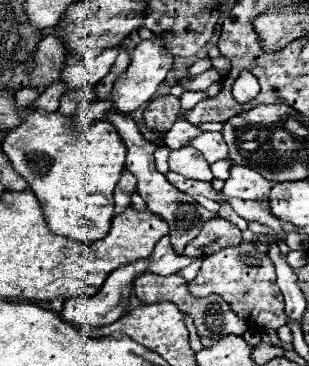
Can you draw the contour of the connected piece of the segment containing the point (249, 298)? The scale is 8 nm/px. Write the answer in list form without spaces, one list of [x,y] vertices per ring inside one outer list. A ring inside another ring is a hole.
[[[241,242],[238,246],[231,246],[225,250],[219,250],[219,254],[211,254],[203,258],[201,270],[193,282],[189,282],[189,290],[195,296],[209,296],[219,294],[223,300],[229,302],[231,310],[243,318],[251,330],[262,332],[265,328],[281,328],[287,324],[287,316],[283,310],[283,296],[279,292],[279,286],[275,284],[275,270],[267,254],[259,254],[253,248],[253,242]],[[247,256],[253,256],[259,260],[259,264],[249,266],[243,260]]]

